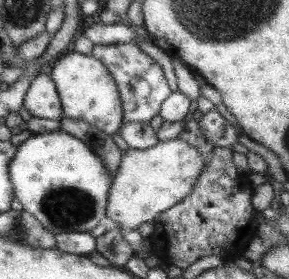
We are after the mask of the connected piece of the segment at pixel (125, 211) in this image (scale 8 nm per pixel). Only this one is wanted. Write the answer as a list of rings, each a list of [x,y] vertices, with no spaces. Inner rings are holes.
[[[178,137],[159,141],[147,149],[127,148],[122,152],[121,163],[109,186],[105,216],[113,220],[122,232],[138,229],[140,223],[151,222],[191,192],[203,162],[201,153]]]

